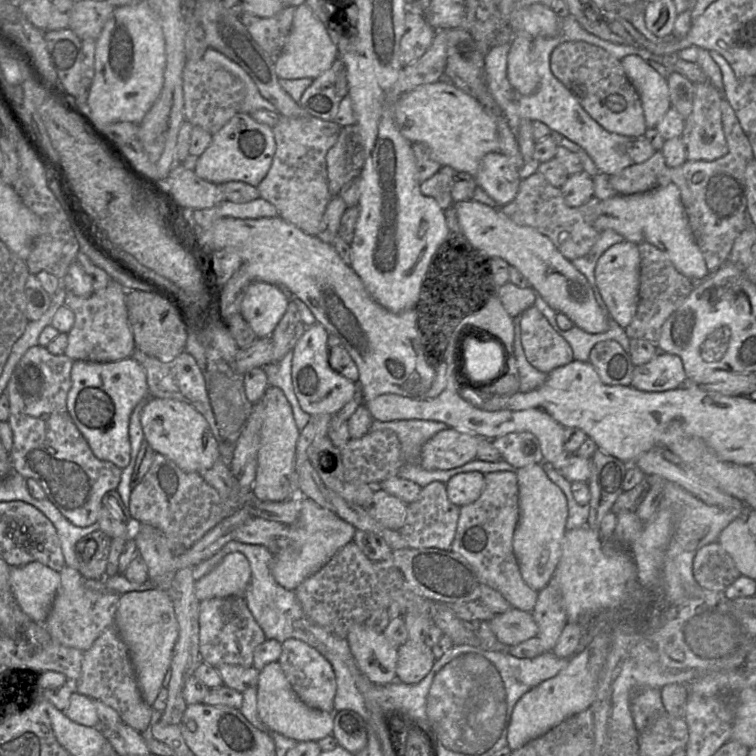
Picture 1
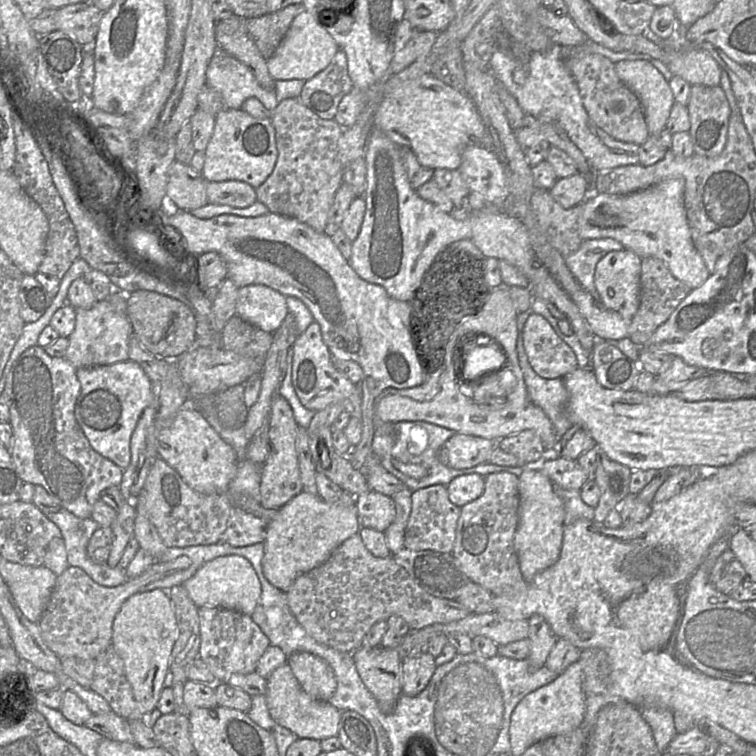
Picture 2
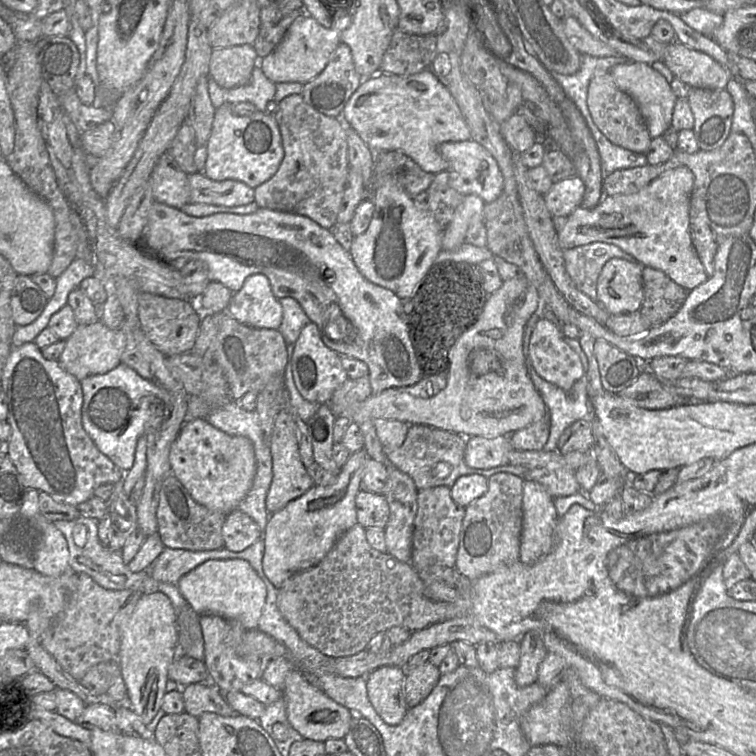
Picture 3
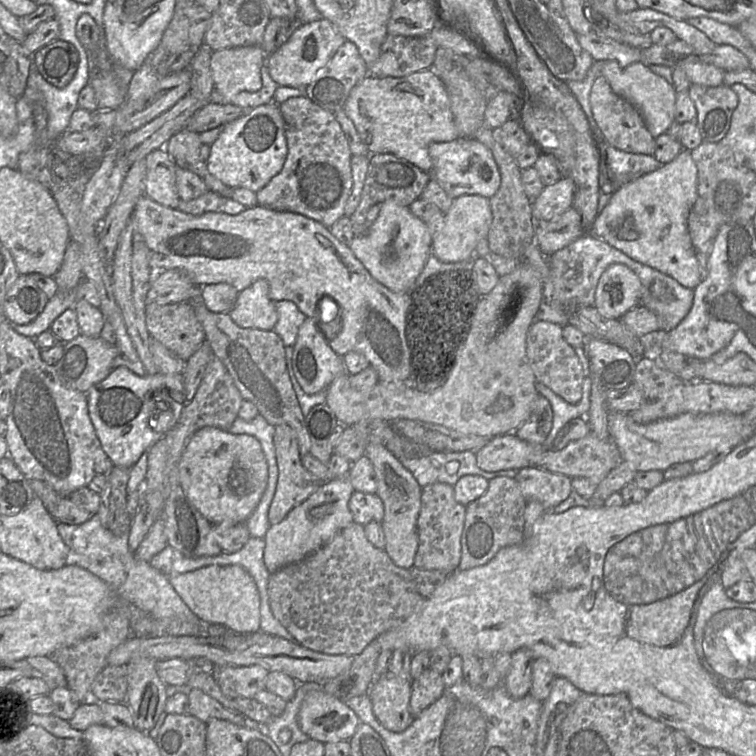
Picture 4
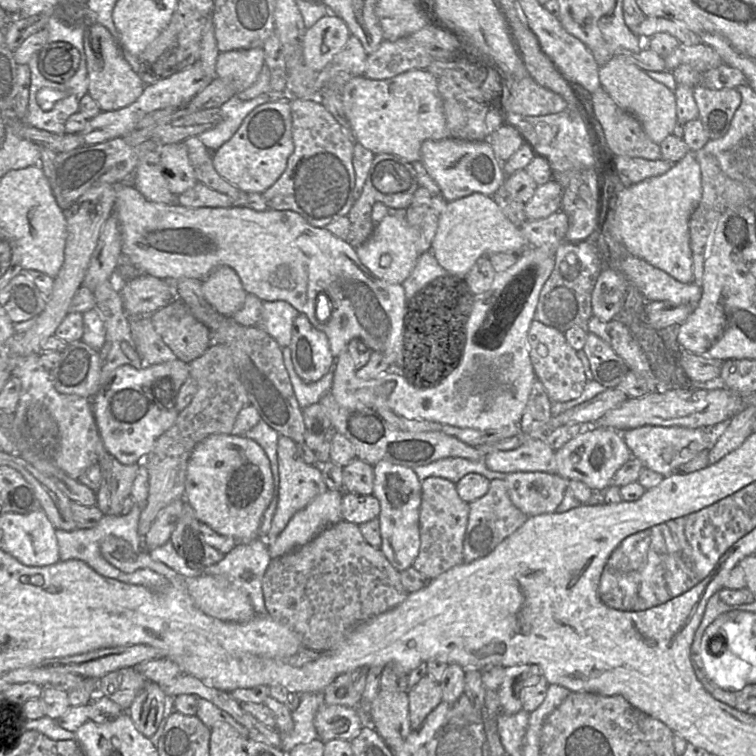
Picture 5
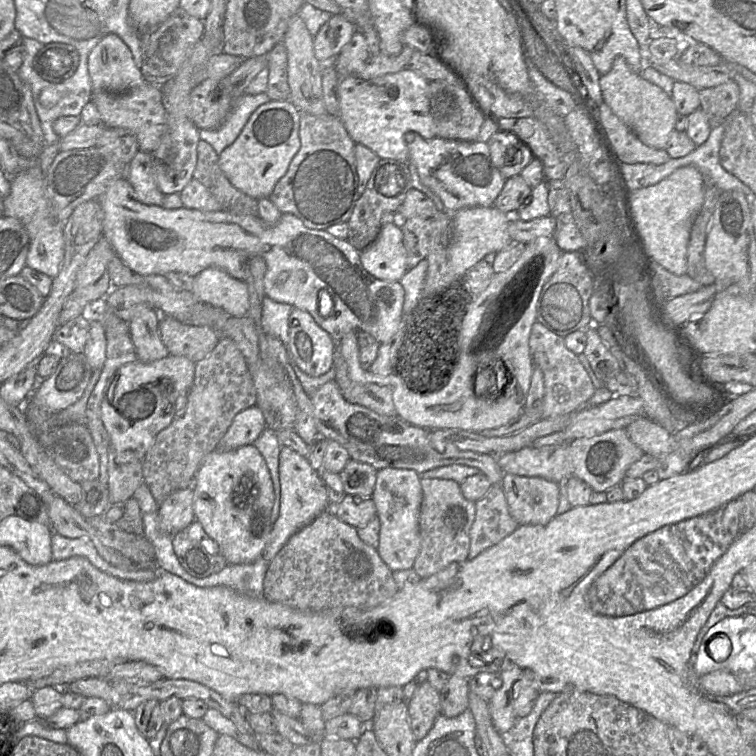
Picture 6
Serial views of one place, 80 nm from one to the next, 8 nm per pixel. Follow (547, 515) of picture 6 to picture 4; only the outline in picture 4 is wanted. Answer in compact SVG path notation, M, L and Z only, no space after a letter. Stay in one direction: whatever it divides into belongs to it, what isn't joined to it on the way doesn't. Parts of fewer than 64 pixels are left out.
M539 467L518 470L515 480L527 502L538 501L546 510L553 510L573 491L572 478Z

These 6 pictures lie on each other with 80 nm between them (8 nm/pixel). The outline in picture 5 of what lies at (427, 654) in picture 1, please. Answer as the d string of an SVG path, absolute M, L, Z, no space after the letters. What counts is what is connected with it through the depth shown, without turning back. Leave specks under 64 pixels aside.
M424 676L408 691L409 720L412 730L419 730L428 714L442 702L441 684Z

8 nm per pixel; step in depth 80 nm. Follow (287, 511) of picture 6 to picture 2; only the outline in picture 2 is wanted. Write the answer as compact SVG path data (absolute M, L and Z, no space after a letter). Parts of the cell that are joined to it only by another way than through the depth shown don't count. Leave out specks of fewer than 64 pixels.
M279 395L272 404L269 428L270 451L261 467L260 502L268 510L278 510L303 491L296 439L298 424L288 401Z

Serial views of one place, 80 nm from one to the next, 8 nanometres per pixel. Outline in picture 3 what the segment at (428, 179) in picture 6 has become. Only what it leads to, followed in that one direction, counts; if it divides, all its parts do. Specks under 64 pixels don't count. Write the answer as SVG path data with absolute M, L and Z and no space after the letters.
M469 139L459 142L444 142L438 152L447 161L450 185L463 195L474 194L484 203L495 201L502 193L503 175L494 157L479 143Z

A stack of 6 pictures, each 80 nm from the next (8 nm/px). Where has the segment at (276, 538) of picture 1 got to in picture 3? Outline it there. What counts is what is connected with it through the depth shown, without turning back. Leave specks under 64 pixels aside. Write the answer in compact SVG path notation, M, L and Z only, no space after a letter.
M240 509L228 513L222 526L224 547L232 552L246 549L261 539L263 533L257 523Z

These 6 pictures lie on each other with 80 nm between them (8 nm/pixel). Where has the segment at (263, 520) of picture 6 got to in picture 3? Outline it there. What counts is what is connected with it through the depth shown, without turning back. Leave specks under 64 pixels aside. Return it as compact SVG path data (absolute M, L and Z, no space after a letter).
M198 418L185 422L173 442L171 472L199 504L225 514L237 509L252 487L256 473L253 443L244 436L229 435Z

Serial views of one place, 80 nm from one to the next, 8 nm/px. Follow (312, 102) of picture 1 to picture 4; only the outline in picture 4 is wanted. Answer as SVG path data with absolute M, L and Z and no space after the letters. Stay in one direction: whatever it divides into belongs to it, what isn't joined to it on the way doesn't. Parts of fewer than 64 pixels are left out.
M346 40L304 88L304 95L324 110L335 113L343 109L352 88L368 75L357 46Z

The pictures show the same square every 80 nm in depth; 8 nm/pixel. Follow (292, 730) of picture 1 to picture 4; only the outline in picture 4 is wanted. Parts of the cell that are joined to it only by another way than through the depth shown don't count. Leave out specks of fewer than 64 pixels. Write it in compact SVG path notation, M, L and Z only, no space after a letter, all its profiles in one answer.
M320 689L306 693L297 716L298 725L310 739L320 742L349 741L360 720L344 702Z

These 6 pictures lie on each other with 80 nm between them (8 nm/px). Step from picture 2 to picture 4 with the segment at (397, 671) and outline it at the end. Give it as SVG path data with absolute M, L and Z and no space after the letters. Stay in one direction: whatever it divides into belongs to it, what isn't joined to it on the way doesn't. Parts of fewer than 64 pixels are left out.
M386 672L368 691L374 716L389 731L406 730L414 718L409 711L410 682Z

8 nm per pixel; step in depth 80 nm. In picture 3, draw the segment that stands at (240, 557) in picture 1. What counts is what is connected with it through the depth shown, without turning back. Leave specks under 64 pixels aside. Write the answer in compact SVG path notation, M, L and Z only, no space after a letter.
M208 560L182 576L176 585L197 614L211 614L235 621L246 630L258 627L266 598L266 587L246 560Z

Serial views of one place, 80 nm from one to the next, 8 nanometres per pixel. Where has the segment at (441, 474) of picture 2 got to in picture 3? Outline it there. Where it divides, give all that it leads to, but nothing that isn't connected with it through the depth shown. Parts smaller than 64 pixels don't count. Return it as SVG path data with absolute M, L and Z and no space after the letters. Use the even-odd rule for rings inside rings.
M409 425L404 443L397 449L386 452L386 455L394 466L413 479L418 491L436 486L447 486L452 488L459 477L471 474L479 474L487 479L492 475L501 472L513 474L522 478L525 477L528 470L521 466L504 465L491 469L469 467L464 460L466 439L466 436L429 427L427 425ZM439 462L446 462L451 466L451 472L446 478L437 478L432 475L432 471Z

